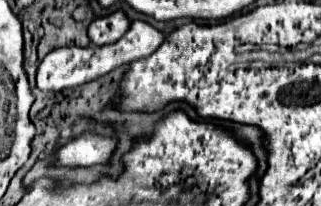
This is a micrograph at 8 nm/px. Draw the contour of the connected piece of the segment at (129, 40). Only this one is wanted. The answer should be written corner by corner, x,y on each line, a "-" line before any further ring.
134,21
130,25
130,29
126,31
126,35
120,37
112,45
104,45
104,47
88,45
88,47
60,47
60,49
54,49
44,57
44,61
38,67
38,75
36,75
38,89
42,89
42,91
62,91
62,89
98,79
98,77
110,73
116,67
122,67
122,65
128,65
136,59
148,57
150,53
156,51
156,47
160,47
162,41
164,41
164,33
160,33
158,29
154,29
152,25
148,25
144,21

